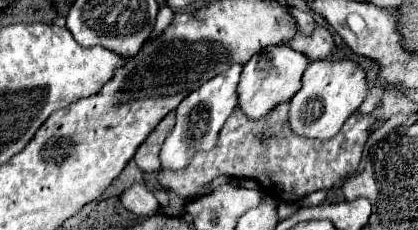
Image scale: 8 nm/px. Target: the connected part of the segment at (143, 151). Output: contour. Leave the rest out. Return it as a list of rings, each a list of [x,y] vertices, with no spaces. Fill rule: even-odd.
[[[171,111],[171,113],[155,127],[155,131],[145,139],[145,143],[137,149],[137,153],[135,153],[133,159],[135,159],[135,163],[137,163],[143,171],[147,171],[147,173],[159,171],[159,167],[161,167],[159,149],[161,149],[165,137],[167,137],[167,133],[171,133],[173,127],[175,127],[175,111]]]

